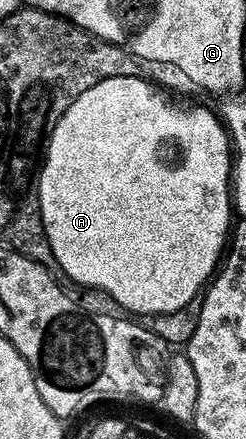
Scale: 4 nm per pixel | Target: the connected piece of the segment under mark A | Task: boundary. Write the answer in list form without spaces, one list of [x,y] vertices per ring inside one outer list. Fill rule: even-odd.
[[[139,75],[106,78],[102,82],[98,82],[98,86],[90,86],[90,90],[86,90],[86,94],[81,94],[81,96],[79,96],[70,107],[68,107],[66,114],[62,114],[58,126],[54,126],[54,134],[48,143],[48,150],[44,158],[44,166],[40,170],[40,213],[42,214],[44,229],[48,235],[48,241],[54,250],[54,258],[58,258],[60,272],[63,273],[63,275],[68,275],[76,284],[85,284],[88,288],[97,288],[98,291],[105,292],[108,296],[113,296],[113,298],[125,308],[123,311],[128,314],[136,314],[132,312],[151,314],[153,312],[169,312],[170,310],[178,310],[182,306],[186,306],[186,302],[190,302],[196,296],[201,295],[202,289],[209,283],[210,277],[213,273],[217,271],[218,261],[221,259],[222,253],[225,251],[226,237],[230,232],[230,220],[228,224],[228,208],[230,212],[230,137],[222,123],[221,117],[217,115],[217,113],[215,116],[215,114],[208,108],[184,109],[182,105],[175,104],[172,100],[167,100],[163,95],[167,96],[159,87],[157,87],[157,85],[149,82],[147,79],[141,78]],[[167,144],[176,144],[177,150],[180,151],[180,161],[178,161],[177,164],[167,164],[167,162],[160,157],[160,151],[162,151]]]

